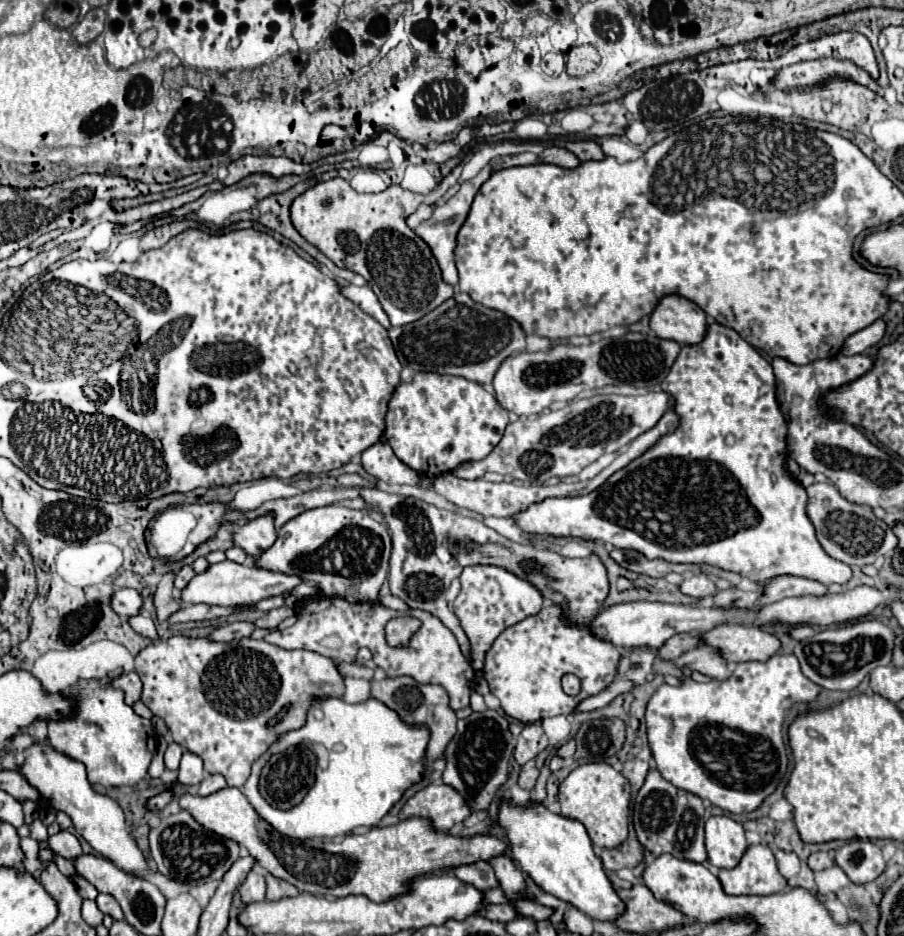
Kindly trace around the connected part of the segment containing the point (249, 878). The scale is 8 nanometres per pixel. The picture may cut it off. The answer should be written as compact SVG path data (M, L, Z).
M250 871L244 879L244 883L240 885L240 895L242 895L242 903L264 901L266 899L266 881L264 881L264 877Z

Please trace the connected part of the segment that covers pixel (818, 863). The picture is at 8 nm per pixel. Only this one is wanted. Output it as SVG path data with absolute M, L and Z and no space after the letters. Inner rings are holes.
M820 851L820 853L814 853L814 855L808 857L808 867L812 871L824 871L828 867L836 867L836 863L834 863L834 859L828 853Z

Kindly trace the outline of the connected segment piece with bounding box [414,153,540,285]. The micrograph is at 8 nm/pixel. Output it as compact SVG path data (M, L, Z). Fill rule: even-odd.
M520 153L520 155L508 155L508 157L496 157L496 159L492 159L474 179L470 179L470 181L466 181L466 183L462 183L462 187L460 187L460 191L444 205L444 207L436 207L434 209L434 213L432 213L432 217L428 219L428 221L424 221L424 223L420 223L414 231L430 245L430 249L432 249L432 253L434 253L434 257L438 259L438 265L440 265L440 269L442 269L442 277L446 279L446 283L450 283L450 285L456 285L458 283L458 271L456 271L456 263L454 263L454 247L456 247L456 235L458 235L458 231L460 231L460 227L462 227L462 223L466 221L466 215L470 213L470 207L472 207L472 201L474 201L474 197L476 197L476 193L478 193L478 189L482 187L482 183L492 175L492 171L500 171L500 169L506 169L506 167L514 167L514 165L528 165L528 163L538 163L538 155L534 155L534 153Z

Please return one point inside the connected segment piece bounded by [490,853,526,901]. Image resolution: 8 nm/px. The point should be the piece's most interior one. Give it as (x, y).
(511, 880)

